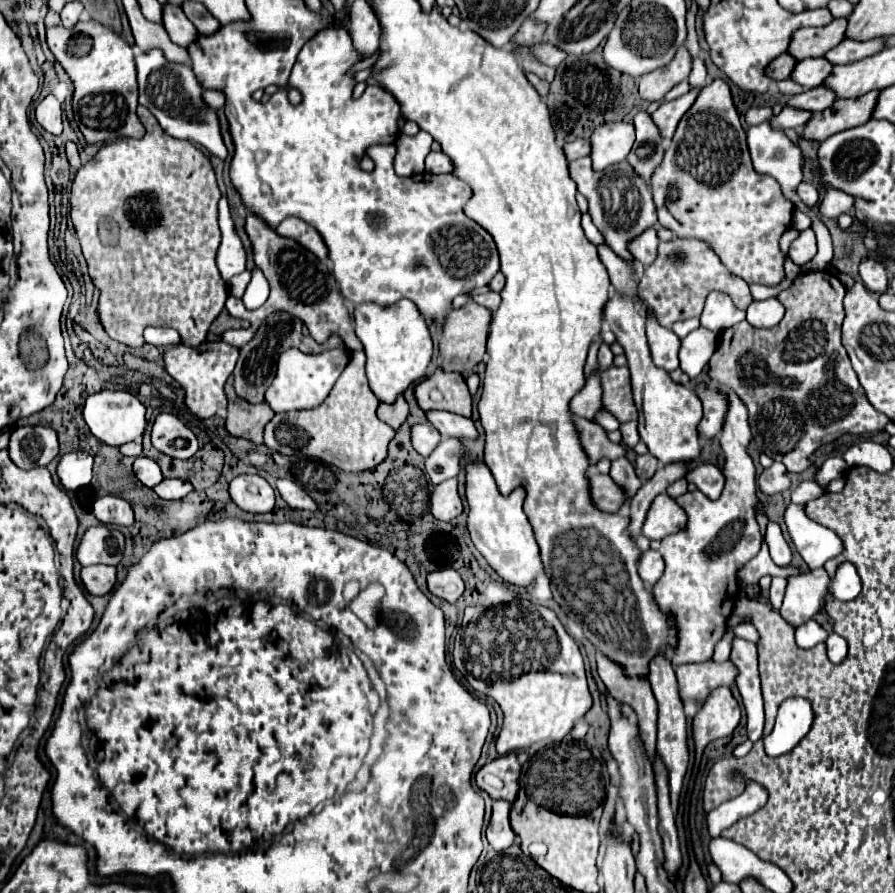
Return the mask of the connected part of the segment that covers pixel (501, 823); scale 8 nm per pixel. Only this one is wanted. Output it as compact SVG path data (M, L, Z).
M503 800L493 802L493 816L487 828L487 840L491 848L497 852L507 850L515 840L515 832L509 826L509 810L511 810L511 802L503 802Z

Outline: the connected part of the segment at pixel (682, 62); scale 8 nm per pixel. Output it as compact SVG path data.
M685 46L679 48L679 52L675 54L675 58L671 60L671 64L657 68L655 72L647 74L641 78L639 84L639 94L643 100L655 102L655 100L663 100L663 96L681 80L685 80L691 72L691 56L689 50Z

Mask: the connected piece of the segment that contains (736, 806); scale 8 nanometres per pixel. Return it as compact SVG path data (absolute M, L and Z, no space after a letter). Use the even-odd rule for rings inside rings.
M749 782L747 788L753 788L753 790L745 790L741 796L723 802L721 806L717 806L707 814L707 828L713 838L721 836L723 830L731 828L741 818L747 818L765 806L767 790L757 782L755 784Z

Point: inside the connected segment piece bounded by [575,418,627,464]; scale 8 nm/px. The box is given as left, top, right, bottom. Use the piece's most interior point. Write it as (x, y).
(597, 445)

